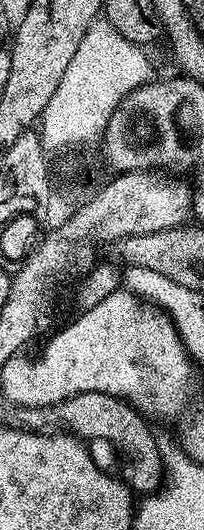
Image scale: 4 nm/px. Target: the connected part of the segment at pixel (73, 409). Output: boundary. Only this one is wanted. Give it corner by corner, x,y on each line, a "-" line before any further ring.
88,392
70,397
56,405
19,407
17,422
23,429
38,433
63,430
85,441
106,440
125,456
126,464
120,471
124,483
131,491
145,496
153,494
163,483
162,451
149,424
151,423
130,403
107,393

